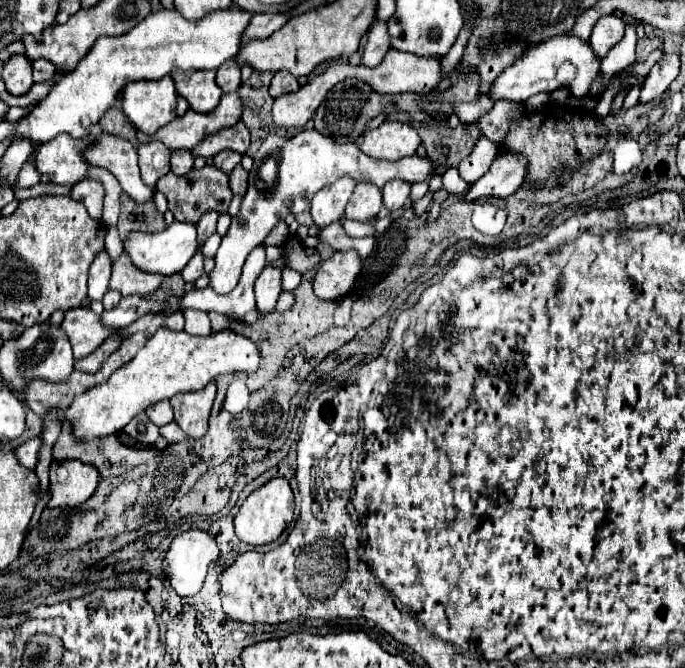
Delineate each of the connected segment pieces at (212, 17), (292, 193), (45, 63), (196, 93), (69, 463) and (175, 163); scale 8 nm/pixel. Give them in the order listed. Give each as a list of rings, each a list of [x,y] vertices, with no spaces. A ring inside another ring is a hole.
[[[229,6],[221,12],[205,14],[201,20],[185,20],[181,12],[175,10],[177,8],[163,8],[159,12],[151,12],[127,34],[97,38],[77,68],[67,72],[65,78],[61,78],[41,100],[41,104],[19,120],[11,140],[27,138],[35,146],[63,132],[73,138],[87,138],[91,128],[117,102],[117,96],[125,84],[137,80],[159,80],[173,68],[215,70],[225,60],[231,60],[237,54],[241,36],[245,34],[245,28],[253,16],[249,10]]]
[[[303,130],[299,134],[295,134],[293,138],[283,138],[277,134],[269,134],[257,154],[255,154],[255,166],[249,172],[249,188],[247,194],[243,196],[241,208],[237,212],[237,216],[233,216],[231,228],[227,230],[227,234],[221,240],[221,246],[217,250],[215,256],[215,270],[209,274],[211,278],[211,286],[217,294],[227,294],[231,292],[241,276],[241,268],[243,262],[247,258],[247,254],[255,248],[261,246],[265,236],[269,234],[269,230],[287,216],[287,212],[299,214],[303,212],[313,194],[319,192],[321,188],[325,188],[327,184],[335,182],[341,176],[351,176],[357,182],[371,182],[379,188],[383,188],[389,180],[405,180],[405,182],[423,182],[429,178],[431,170],[435,170],[439,166],[437,160],[425,156],[405,156],[405,160],[395,160],[395,162],[385,162],[385,160],[373,160],[371,156],[365,156],[357,144],[337,144],[333,142],[329,136],[319,134],[317,130]],[[277,152],[277,178],[271,186],[267,186],[261,176],[259,176],[259,166],[265,162],[265,158],[269,154]]]
[[[33,60],[33,78],[35,82],[47,82],[53,78],[53,74],[57,72],[55,64],[51,64],[49,60]]]
[[[171,72],[171,78],[177,94],[183,96],[195,112],[211,112],[223,94],[215,84],[215,72]]]
[[[63,460],[63,466],[67,468],[69,476],[65,482],[51,480],[51,486],[49,486],[51,498],[47,502],[49,508],[81,506],[87,498],[93,496],[97,488],[97,482],[99,482],[97,468],[91,468],[89,464],[83,464],[79,460]]]
[[[173,150],[171,152],[171,172],[187,174],[193,168],[193,154],[189,150]]]

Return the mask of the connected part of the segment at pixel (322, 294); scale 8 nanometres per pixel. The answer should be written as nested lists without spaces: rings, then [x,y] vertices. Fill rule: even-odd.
[[[355,250],[333,252],[327,260],[323,260],[317,266],[313,278],[313,292],[321,300],[337,300],[353,288],[359,272],[361,272],[361,258]]]

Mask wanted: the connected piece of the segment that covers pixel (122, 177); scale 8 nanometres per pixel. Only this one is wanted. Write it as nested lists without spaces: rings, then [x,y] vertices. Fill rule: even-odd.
[[[103,132],[85,148],[83,156],[91,166],[109,170],[135,202],[147,202],[153,198],[155,190],[143,184],[139,176],[137,148],[129,140]]]

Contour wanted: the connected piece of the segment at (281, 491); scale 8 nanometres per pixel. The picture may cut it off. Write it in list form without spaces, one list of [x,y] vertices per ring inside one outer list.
[[[273,478],[259,490],[251,492],[249,498],[243,502],[243,506],[235,516],[235,534],[239,540],[253,546],[269,544],[277,540],[283,534],[283,530],[289,526],[289,522],[293,520],[293,508],[295,502],[293,502],[293,490],[289,482],[285,478]]]

